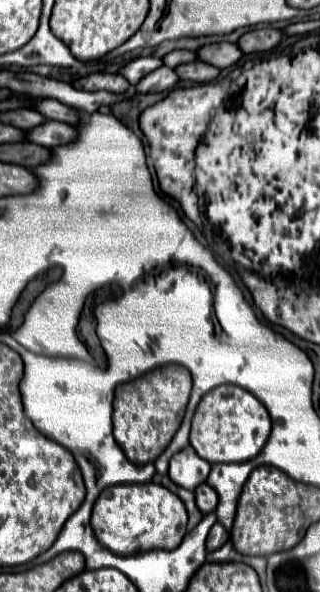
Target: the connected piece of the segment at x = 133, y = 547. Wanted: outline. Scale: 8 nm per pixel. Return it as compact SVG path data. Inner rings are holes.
M156 483L106 487L92 509L92 529L96 539L116 555L134 555L150 549L172 551L182 543L186 523L188 513L180 497Z

